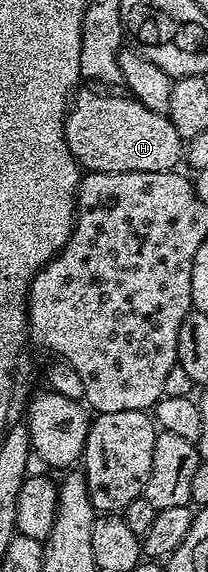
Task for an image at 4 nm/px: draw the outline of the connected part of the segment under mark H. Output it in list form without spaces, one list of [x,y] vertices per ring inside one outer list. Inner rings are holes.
[[[81,88],[73,98],[70,108],[67,110],[67,115],[65,119],[65,143],[68,144],[69,151],[72,152],[74,158],[77,159],[79,166],[85,172],[92,173],[127,173],[128,171],[140,171],[141,173],[164,173],[171,172],[175,170],[183,162],[185,156],[185,140],[178,135],[176,127],[171,123],[167,114],[156,113],[150,111],[148,107],[144,107],[142,103],[136,100],[134,97],[129,96],[124,93],[120,95],[112,95],[110,91],[104,91],[108,93],[98,93],[90,89]]]

